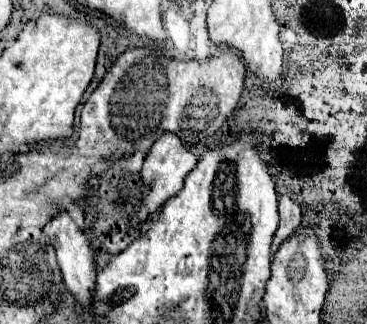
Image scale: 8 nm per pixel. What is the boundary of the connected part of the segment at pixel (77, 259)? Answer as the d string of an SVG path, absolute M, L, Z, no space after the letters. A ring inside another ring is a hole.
M62 211L60 215L56 215L44 227L44 235L50 237L50 241L52 241L54 249L56 249L58 265L62 269L62 277L64 277L64 285L66 285L68 293L76 299L76 303L80 303L82 307L88 307L88 303L92 301L92 287L96 287L96 251L92 249L88 237L70 219L70 215L66 211Z

